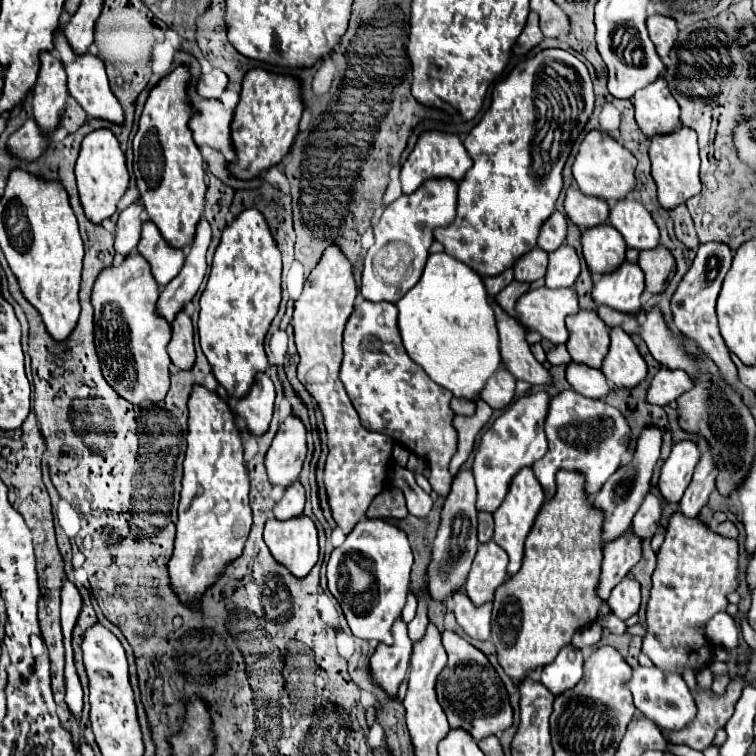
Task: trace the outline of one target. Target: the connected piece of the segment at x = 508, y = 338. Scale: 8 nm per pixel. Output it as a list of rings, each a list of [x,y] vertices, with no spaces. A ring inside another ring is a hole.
[[[490,300],[498,318],[500,348],[502,348],[502,366],[508,368],[518,380],[526,380],[538,386],[554,384],[550,372],[534,358],[530,346],[524,338],[526,330],[512,316],[508,316],[494,300]]]

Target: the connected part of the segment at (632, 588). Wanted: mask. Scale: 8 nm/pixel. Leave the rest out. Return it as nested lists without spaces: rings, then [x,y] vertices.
[[[626,576],[610,594],[608,604],[612,608],[612,612],[620,618],[620,620],[628,620],[630,616],[638,614],[640,610],[640,584]]]

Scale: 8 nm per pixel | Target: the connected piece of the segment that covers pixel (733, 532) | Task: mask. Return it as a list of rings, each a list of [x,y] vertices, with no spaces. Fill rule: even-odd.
[[[722,522],[722,524],[716,524],[716,526],[712,526],[712,530],[716,532],[716,534],[720,534],[720,536],[724,536],[724,538],[736,538],[738,536],[738,528],[732,524],[732,522]]]

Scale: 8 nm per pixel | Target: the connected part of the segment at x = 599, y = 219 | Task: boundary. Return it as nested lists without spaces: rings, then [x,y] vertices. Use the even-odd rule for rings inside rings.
[[[570,186],[566,192],[564,210],[566,210],[568,218],[580,230],[588,230],[588,228],[594,228],[598,224],[606,224],[608,214],[610,214],[610,208],[602,198],[586,196],[576,186]]]

